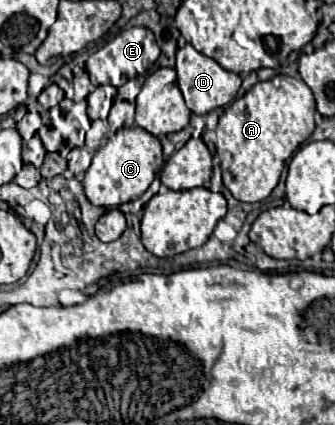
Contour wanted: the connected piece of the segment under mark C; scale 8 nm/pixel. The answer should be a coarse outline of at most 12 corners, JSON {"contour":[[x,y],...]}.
{"contour":[[119,129],[83,177],[93,205],[123,205],[147,191],[161,143]]}

